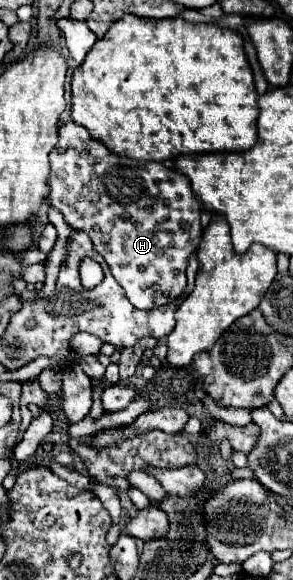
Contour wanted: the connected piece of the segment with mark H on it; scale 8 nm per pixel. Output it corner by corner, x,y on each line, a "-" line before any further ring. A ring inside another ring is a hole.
77,122
59,124
59,142
49,154
49,162
49,202
65,214
65,222
71,228
85,230
91,236
95,250
109,264
111,274
127,292
129,302
141,310
153,310
167,302
173,302
187,284
187,260
197,250
203,234
201,202
193,196
189,180
165,162
139,162
117,156
113,152
109,154
109,148
99,140
93,140
87,128

